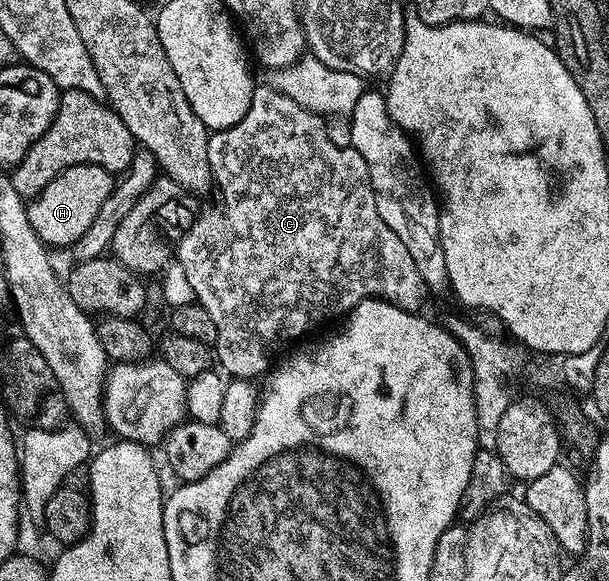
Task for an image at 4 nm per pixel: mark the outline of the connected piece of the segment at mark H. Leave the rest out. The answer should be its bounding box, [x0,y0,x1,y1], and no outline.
[26,165,117,247]

